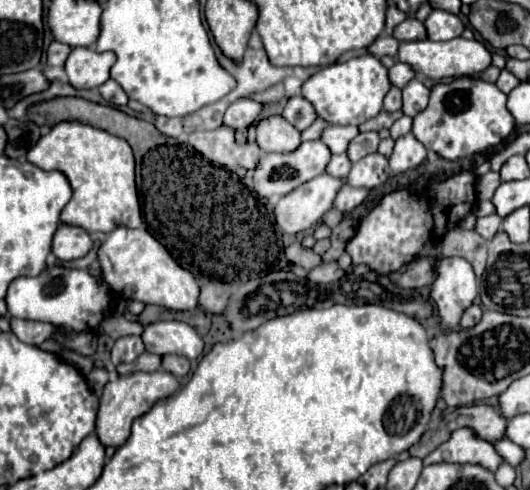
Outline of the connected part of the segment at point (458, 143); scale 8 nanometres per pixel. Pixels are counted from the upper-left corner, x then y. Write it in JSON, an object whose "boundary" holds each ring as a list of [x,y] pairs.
{"boundary":[[[458,77],[452,83],[438,83],[432,87],[430,103],[414,117],[412,133],[426,147],[456,161],[474,153],[482,153],[500,145],[514,129],[514,119],[506,109],[506,95],[480,77]]]}

